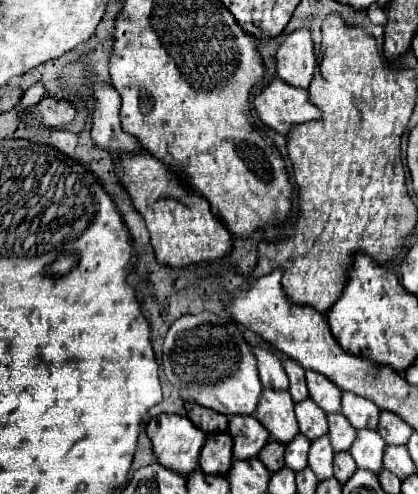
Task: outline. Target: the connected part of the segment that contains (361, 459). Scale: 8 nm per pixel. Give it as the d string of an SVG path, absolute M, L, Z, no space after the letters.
M358 430L356 442L350 448L350 456L358 464L358 468L380 474L382 472L382 456L384 456L386 444L382 442L380 434L376 430Z

